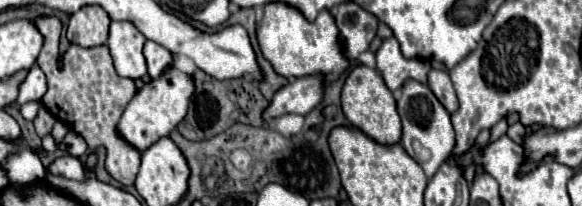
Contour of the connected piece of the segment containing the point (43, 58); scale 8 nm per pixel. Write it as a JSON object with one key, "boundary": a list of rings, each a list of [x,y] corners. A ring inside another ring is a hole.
{"boundary":[[[42,16],[40,20],[36,20],[36,26],[44,34],[44,46],[36,62],[48,80],[48,92],[42,98],[42,104],[58,120],[62,120],[70,130],[78,132],[86,140],[88,146],[104,146],[108,174],[116,182],[130,186],[136,180],[136,174],[140,168],[140,152],[116,134],[116,124],[124,108],[136,94],[134,80],[122,78],[114,72],[112,56],[106,46],[82,48],[82,46],[72,44],[60,60],[60,54],[58,54],[58,38],[62,30],[60,20],[54,16]]]}

